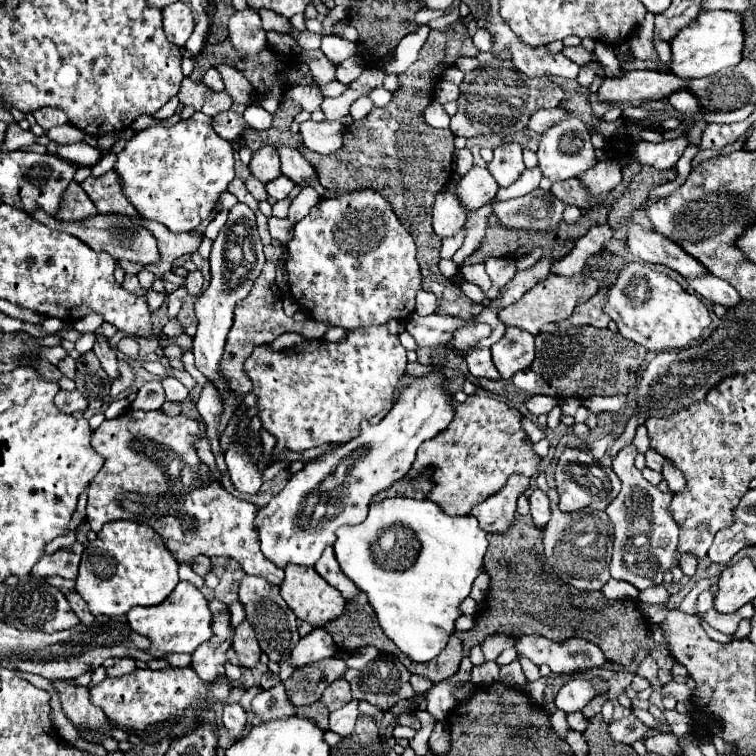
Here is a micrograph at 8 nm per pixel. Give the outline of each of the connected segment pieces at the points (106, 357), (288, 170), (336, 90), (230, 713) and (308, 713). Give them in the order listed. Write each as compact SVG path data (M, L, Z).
M99 337L99 339L95 341L93 351L95 351L95 355L97 355L103 371L109 375L109 379L111 379L111 381L119 379L121 373L119 373L119 367L117 367L117 357L115 357L115 351L111 349L109 341L107 341L105 337Z
M277 147L279 159L281 159L281 171L285 177L289 177L293 183L303 181L303 157L293 147Z
M337 81L319 87L319 91L321 91L323 97L337 97L337 95L341 95L345 89L347 89L347 85L341 85L341 83L337 83Z
M225 703L225 707L223 707L223 725L229 731L229 735L235 737L235 739L239 735L243 735L245 723L247 723L245 709L239 703Z
M321 701L317 703L311 703L311 705L305 705L305 707L297 707L297 717L305 717L305 719L311 719L315 721L315 725L319 729L329 729L327 725L327 719L329 719L329 711L321 705Z

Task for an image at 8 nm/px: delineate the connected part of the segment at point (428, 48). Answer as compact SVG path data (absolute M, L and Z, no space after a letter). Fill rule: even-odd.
M459 19L451 31L431 31L427 43L423 45L419 59L411 65L411 69L403 75L399 75L401 87L393 93L393 99L389 101L389 105L385 105L383 109L373 109L367 117L351 123L349 127L345 127L343 131L343 147L337 149L333 155L319 155L309 151L307 147L301 147L301 153L305 155L305 159L317 169L319 173L319 182L327 189L337 189L337 191L353 191L353 189L367 189L373 187L377 189L393 207L393 211L397 213L399 221L403 223L403 227L413 235L415 245L417 245L417 261L419 261L419 269L423 275L423 289L433 293L439 301L439 307L435 313L439 315L451 315L451 317L461 317L461 319L469 319L473 313L481 313L481 305L473 303L471 299L467 299L461 289L447 277L441 275L439 271L439 251L441 251L441 239L435 235L433 227L431 227L431 209L433 209L433 201L435 195L445 187L445 183L449 183L449 179L453 177L453 139L455 135L451 131L443 131L443 129L433 129L423 121L423 109L431 103L433 99L433 83L439 79L439 73L443 73L451 63L455 63L459 57L475 57L479 51L475 49L475 45L471 43L471 39L467 37L467 27L465 21Z

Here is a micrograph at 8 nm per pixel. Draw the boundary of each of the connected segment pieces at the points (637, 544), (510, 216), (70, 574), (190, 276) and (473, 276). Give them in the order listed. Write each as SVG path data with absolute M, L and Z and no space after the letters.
M629 445L613 459L611 465L615 475L621 479L623 487L607 511L609 519L615 525L615 543L609 569L613 579L623 579L635 585L639 591L645 591L647 587L661 585L667 569L673 571L675 583L681 583L683 571L677 565L673 565L673 553L677 547L677 525L673 525L667 513L667 505L673 493L661 493L657 487L645 481L641 471L637 471L633 465L635 455L635 447Z
M539 187L523 197L493 203L493 213L499 221L513 229L555 227L563 219L563 209L563 201L559 201L551 191L543 191Z
M75 541L71 547L63 547L59 551L55 551L53 555L43 555L37 561L37 565L33 567L31 575L35 575L35 577L59 575L65 579L75 579L79 561L81 561L81 553L83 553L83 545L79 541Z
M189 271L185 277L185 289L189 295L197 297L197 293L201 293L203 289L203 275L199 271Z
M479 263L479 265L467 265L467 267L461 269L461 273L463 273L465 281L479 285L483 293L487 293L491 289L491 279L489 279L483 263Z

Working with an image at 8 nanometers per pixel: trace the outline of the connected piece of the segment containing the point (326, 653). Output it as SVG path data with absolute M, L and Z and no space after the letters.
M313 629L309 635L301 637L301 641L295 645L291 657L287 661L279 663L279 677L282 682L291 677L291 673L303 665L309 665L313 661L333 657L337 653L337 647L333 645L333 639L325 629Z

